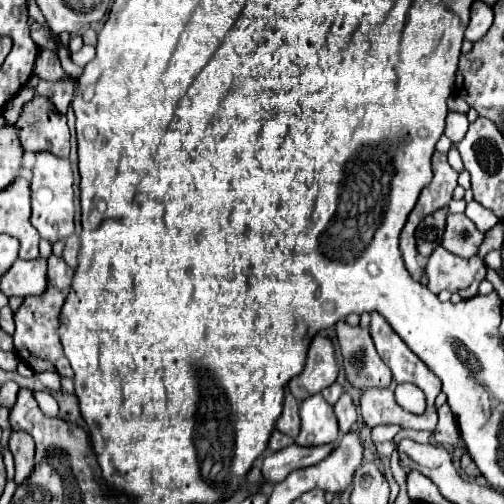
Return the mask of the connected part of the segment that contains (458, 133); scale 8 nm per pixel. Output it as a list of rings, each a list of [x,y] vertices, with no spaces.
[[[449,112],[447,118],[445,118],[445,136],[447,136],[451,142],[459,142],[459,140],[465,136],[467,126],[469,126],[467,114]]]

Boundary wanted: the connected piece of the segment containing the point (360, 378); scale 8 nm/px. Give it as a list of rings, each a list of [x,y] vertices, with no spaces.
[[[341,320],[335,324],[335,334],[343,356],[345,376],[353,388],[387,388],[391,384],[391,372],[379,358],[367,328],[353,328]]]

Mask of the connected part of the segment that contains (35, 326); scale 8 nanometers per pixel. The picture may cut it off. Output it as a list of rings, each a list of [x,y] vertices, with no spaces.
[[[49,256],[47,260],[47,292],[43,296],[29,296],[23,300],[19,310],[15,312],[15,354],[21,362],[25,362],[35,374],[41,372],[57,372],[61,378],[73,378],[73,368],[69,366],[69,360],[63,354],[61,338],[59,338],[59,314],[61,304],[65,302],[65,296],[69,294],[69,284],[73,282],[75,272],[59,258]]]

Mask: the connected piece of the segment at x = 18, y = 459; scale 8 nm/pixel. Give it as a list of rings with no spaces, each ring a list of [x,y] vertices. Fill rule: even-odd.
[[[13,432],[9,438],[9,450],[15,458],[15,482],[23,484],[29,478],[29,472],[33,472],[33,464],[35,464],[33,438],[25,432]]]

